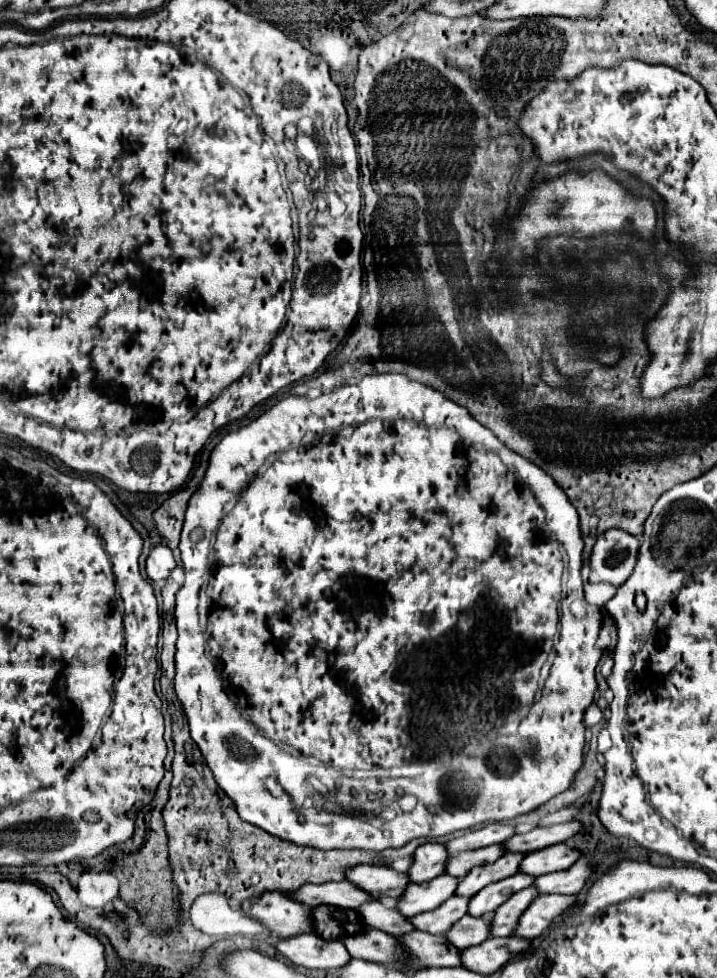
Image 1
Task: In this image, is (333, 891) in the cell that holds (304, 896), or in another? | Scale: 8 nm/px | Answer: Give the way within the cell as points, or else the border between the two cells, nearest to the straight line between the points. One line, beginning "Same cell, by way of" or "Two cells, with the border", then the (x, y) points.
Same cell, by way of (318, 891)

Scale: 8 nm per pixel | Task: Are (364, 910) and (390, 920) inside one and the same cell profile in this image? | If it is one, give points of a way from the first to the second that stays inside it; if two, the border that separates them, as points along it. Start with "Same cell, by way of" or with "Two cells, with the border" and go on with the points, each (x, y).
Same cell, by way of (377, 916)

